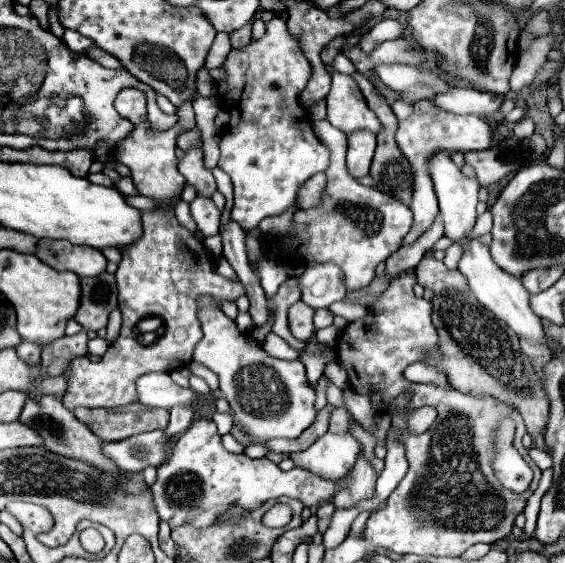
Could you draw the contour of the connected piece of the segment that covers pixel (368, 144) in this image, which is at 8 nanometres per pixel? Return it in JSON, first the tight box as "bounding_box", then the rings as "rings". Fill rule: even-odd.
{"bounding_box":[347,130,375,178],"rings":[[[367,130],[353,132],[349,138],[349,150],[347,150],[347,168],[353,178],[363,178],[369,174],[371,160],[375,154],[375,136]]]}

